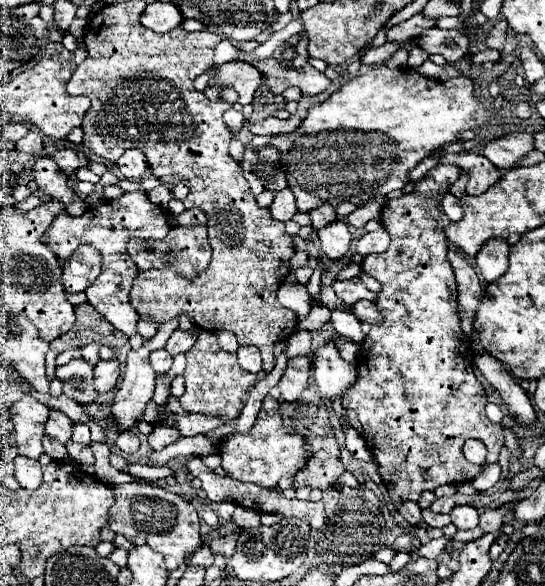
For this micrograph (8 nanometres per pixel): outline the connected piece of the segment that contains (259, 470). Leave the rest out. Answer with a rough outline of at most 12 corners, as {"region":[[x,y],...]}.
{"region":[[266,396],[250,432],[226,436],[228,478],[276,488],[304,466],[306,444]]}

